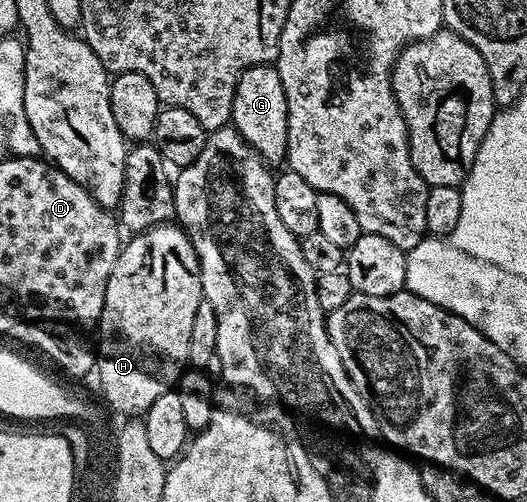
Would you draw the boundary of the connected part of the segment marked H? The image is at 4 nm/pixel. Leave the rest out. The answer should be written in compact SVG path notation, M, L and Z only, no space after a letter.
M178 224L155 225L144 233L134 234L130 239L132 241L128 245L126 242L120 248L117 263L113 263L113 275L109 275L109 283L105 287L105 303L101 307L101 315L97 322L97 330L99 329L97 374L99 373L99 389L103 392L103 397L113 412L127 413L123 415L143 415L149 407L153 407L153 403L157 403L157 399L161 399L161 395L172 392L178 386L179 376L188 368L189 334L193 331L193 319L197 315L197 307L204 301L203 284L199 274L199 260L193 251L193 243L187 237L187 232Z

